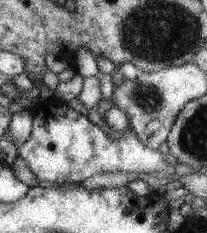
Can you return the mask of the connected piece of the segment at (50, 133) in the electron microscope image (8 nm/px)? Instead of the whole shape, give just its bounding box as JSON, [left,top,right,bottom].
[16,93,177,186]

